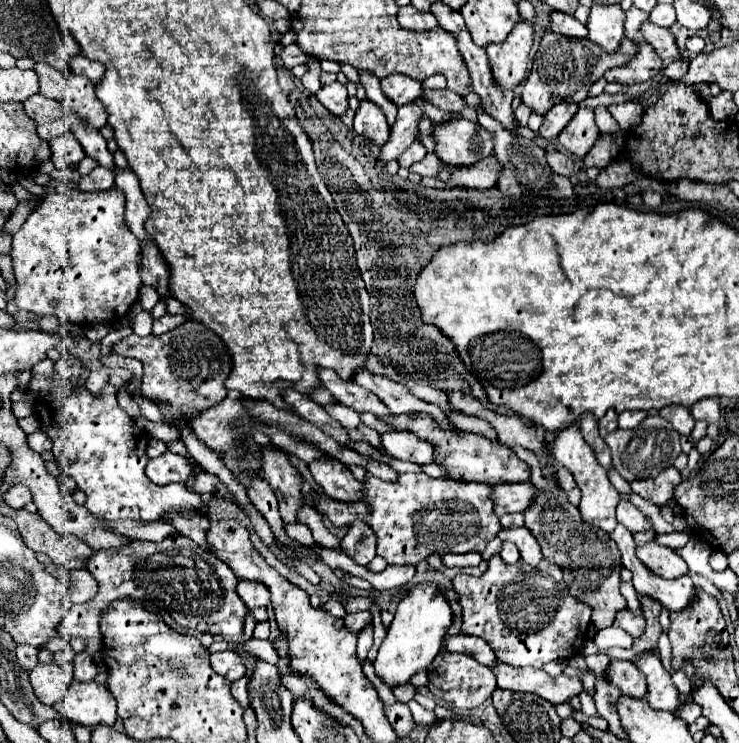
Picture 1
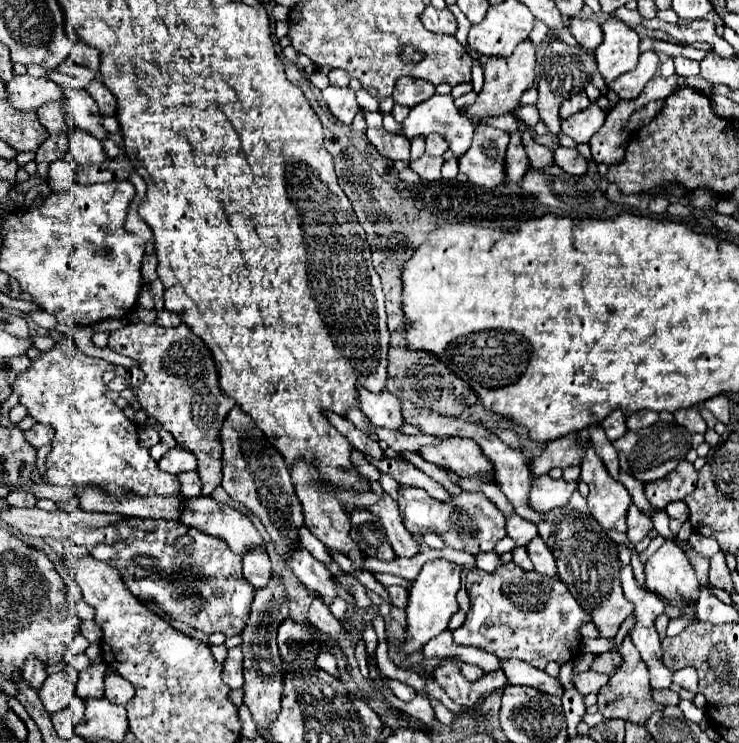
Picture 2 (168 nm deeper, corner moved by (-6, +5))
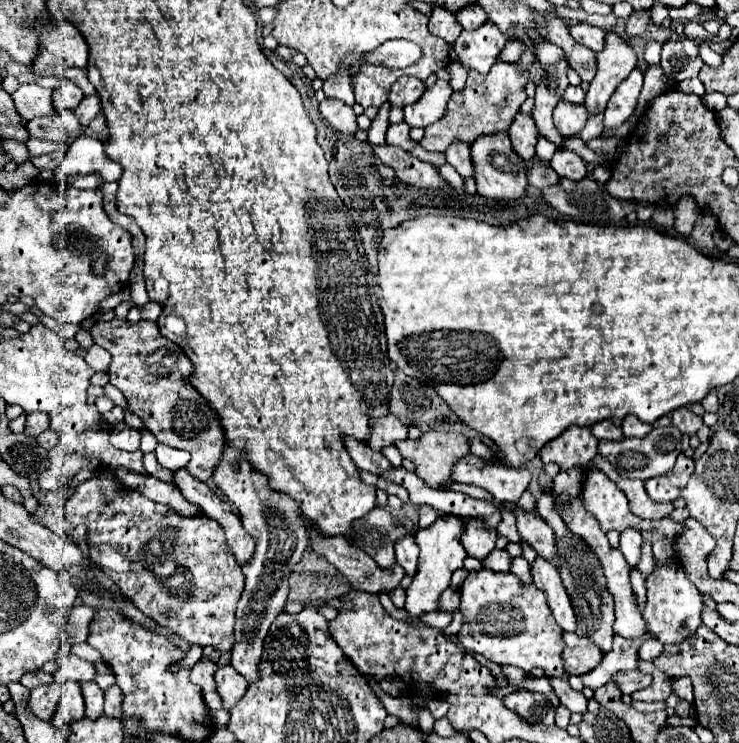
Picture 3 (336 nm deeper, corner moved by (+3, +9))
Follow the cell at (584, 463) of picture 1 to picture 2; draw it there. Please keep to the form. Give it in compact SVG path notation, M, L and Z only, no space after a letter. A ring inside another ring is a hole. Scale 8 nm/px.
M592 444L584 446L582 456L582 480L590 486L588 510L590 514L606 528L616 532L626 532L626 510L632 504L632 498L624 484L614 480L604 464L592 450Z

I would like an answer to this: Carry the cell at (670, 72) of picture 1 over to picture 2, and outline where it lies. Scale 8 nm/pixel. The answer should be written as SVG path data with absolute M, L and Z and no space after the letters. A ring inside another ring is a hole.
M674 58L674 66L676 66L676 74L678 76L696 76L700 70L698 70L698 62L696 60L690 60L690 58Z

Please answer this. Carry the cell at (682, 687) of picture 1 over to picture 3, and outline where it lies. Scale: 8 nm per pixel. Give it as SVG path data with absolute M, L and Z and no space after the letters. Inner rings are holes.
M675 678L673 680L673 694L679 700L687 700L689 704L693 704L693 686L689 678Z

